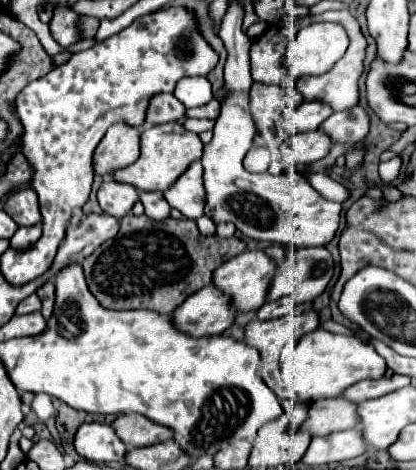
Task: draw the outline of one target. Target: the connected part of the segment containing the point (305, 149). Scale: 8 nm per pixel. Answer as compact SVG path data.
M323 131L297 133L285 143L281 143L281 161L289 165L307 165L321 157L325 157L331 149L331 139L323 135Z

